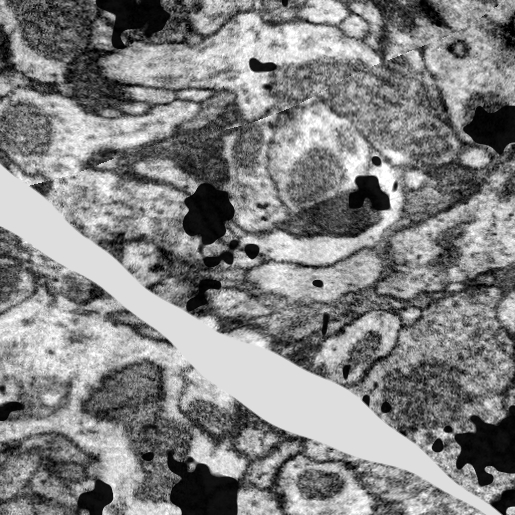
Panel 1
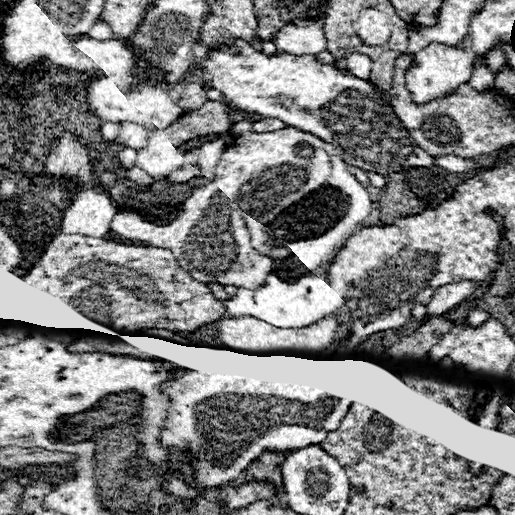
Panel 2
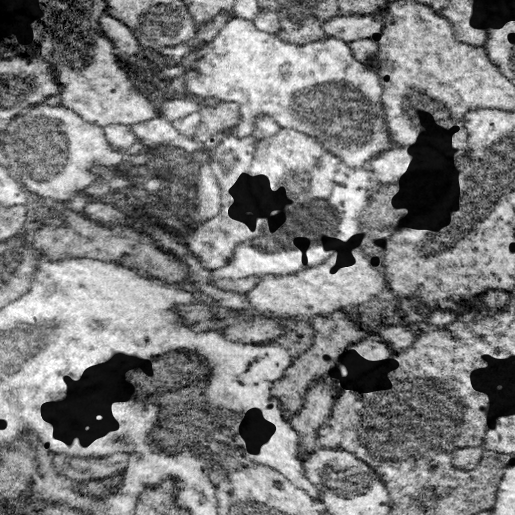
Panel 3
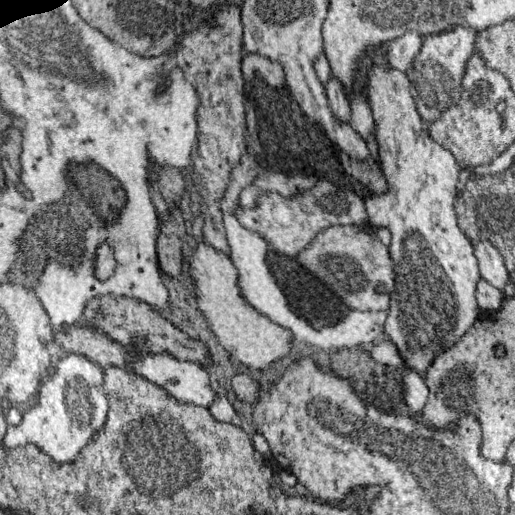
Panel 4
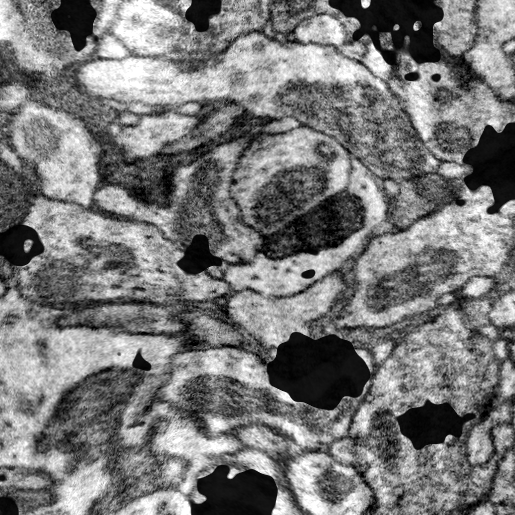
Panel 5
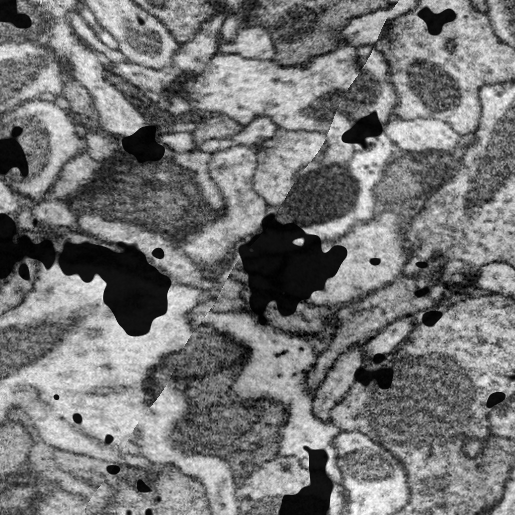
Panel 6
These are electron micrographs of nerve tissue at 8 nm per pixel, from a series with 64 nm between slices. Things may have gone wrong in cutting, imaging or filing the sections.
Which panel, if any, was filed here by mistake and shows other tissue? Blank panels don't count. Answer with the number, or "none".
none

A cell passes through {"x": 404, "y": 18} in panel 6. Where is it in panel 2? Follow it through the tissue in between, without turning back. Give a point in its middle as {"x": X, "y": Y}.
{"x": 484, "y": 121}

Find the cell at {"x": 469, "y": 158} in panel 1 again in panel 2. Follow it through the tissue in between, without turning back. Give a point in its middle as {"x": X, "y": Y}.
{"x": 456, "y": 165}

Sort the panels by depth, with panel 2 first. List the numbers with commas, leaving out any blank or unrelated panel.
2, 5, 1, 4, 3, 6

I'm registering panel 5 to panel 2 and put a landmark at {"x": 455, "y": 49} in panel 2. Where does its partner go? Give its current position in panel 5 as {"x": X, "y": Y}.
{"x": 481, "y": 68}

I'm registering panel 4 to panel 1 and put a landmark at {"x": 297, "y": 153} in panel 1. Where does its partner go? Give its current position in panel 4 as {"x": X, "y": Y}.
{"x": 345, "y": 249}

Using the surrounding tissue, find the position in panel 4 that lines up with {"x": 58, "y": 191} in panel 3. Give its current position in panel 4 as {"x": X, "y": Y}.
{"x": 251, "y": 27}

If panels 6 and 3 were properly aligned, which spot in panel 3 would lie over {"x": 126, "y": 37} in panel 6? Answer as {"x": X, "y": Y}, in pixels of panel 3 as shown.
{"x": 143, "y": 22}

